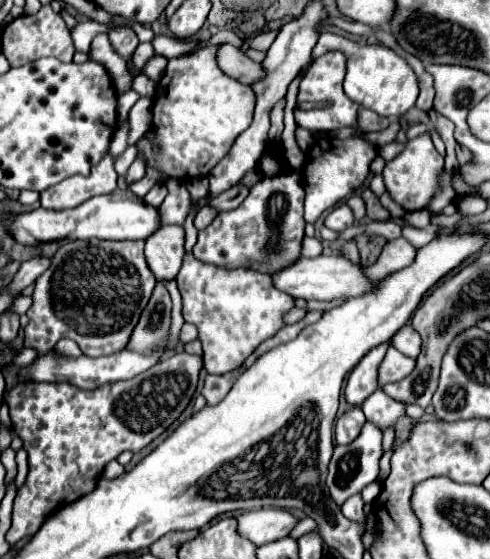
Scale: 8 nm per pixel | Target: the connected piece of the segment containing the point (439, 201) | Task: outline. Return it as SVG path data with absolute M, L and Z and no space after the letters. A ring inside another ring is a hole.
M444 171L442 173L442 191L432 199L432 203L430 203L430 209L432 213L438 213L438 211L442 211L448 203L452 203L456 199L456 191L452 189L452 173L448 173L448 171Z

